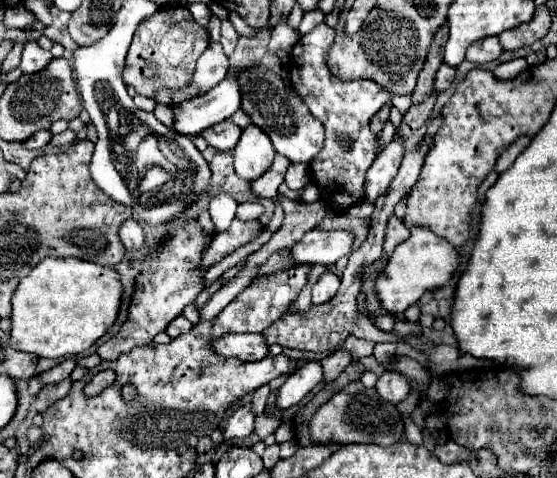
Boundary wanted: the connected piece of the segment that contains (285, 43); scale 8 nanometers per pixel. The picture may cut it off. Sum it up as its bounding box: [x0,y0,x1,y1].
[268,20,300,54]

